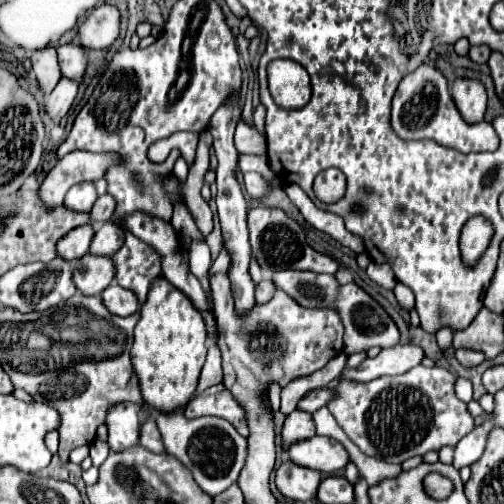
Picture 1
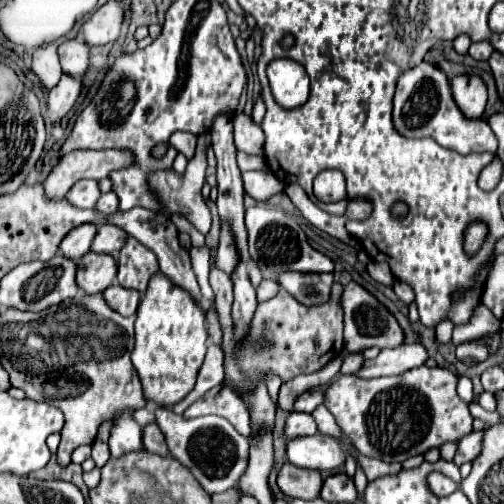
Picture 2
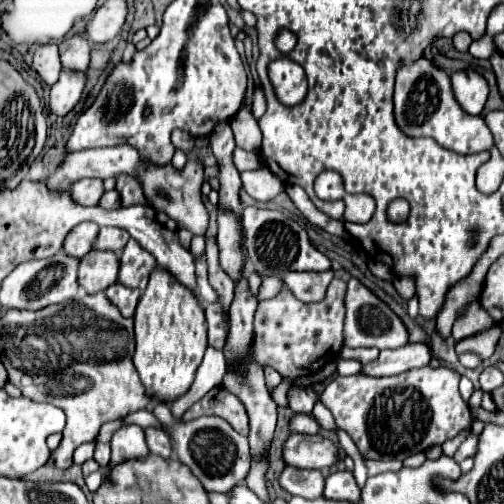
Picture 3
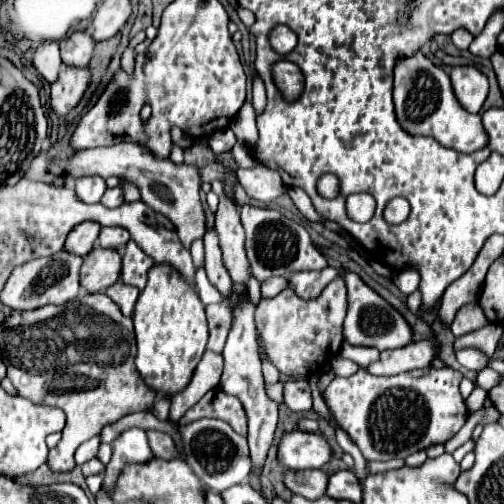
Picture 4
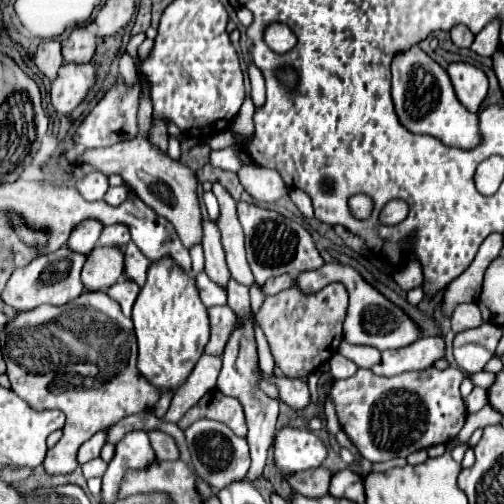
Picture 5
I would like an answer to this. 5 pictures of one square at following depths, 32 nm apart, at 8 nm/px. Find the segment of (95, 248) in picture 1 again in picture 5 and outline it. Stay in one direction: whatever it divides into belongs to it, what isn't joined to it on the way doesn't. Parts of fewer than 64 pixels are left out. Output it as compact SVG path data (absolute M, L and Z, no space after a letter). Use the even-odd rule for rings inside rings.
M126 224L104 226L98 242L100 242L100 246L120 246L120 248L124 248L124 244L130 242L130 228Z

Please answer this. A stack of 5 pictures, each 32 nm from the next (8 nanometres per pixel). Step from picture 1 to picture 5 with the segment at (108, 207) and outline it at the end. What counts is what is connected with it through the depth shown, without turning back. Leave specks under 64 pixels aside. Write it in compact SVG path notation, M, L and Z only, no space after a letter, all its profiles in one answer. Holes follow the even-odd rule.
M120 184L120 186L116 186L116 188L110 188L110 190L106 192L104 200L106 200L106 202L110 202L110 204L122 204L122 202L128 198L126 188L128 188L126 184Z

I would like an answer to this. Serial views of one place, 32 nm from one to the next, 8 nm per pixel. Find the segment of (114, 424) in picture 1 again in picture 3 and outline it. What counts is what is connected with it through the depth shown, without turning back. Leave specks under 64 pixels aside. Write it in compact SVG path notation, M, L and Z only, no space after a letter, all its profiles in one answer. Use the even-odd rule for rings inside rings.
M122 426L114 434L110 446L112 446L112 460L108 466L112 470L116 468L116 464L122 464L124 460L142 460L150 454L144 430L140 426Z

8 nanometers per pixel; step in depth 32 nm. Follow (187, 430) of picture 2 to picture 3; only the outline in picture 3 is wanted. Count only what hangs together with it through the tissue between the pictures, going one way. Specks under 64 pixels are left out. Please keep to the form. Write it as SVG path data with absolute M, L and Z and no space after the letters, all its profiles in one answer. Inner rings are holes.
M156 402L154 416L164 424L168 432L174 452L184 462L194 476L202 482L206 492L228 492L228 488L244 484L250 470L250 450L248 438L234 432L234 428L220 418L196 418L192 422L182 422L170 414L170 406L166 402Z

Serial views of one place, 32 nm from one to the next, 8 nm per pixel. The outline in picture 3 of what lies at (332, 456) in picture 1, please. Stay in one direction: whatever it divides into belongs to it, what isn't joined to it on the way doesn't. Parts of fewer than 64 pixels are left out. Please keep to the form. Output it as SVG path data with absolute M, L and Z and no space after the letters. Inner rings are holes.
M290 434L282 446L286 466L326 468L336 462L336 446L320 434Z

